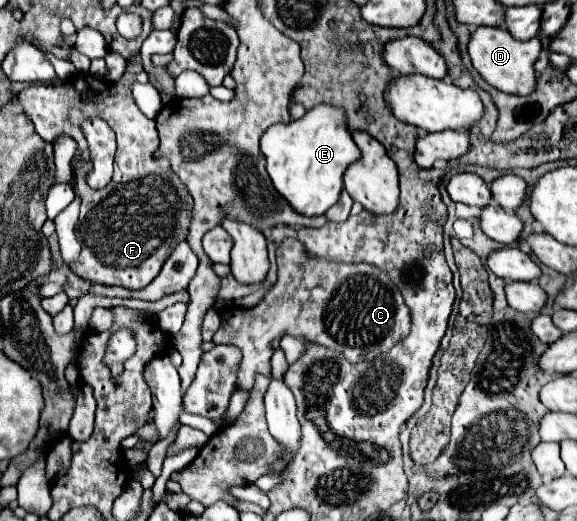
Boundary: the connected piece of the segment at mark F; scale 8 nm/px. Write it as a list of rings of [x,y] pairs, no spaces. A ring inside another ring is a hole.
[[[127,62],[125,74],[115,84],[103,82],[89,72],[77,72],[59,88],[31,86],[17,94],[43,140],[53,144],[59,135],[67,134],[78,144],[75,154],[81,154],[88,162],[73,170],[73,190],[81,198],[81,212],[75,224],[81,254],[69,264],[69,268],[79,278],[105,286],[131,288],[133,284],[149,284],[159,274],[175,246],[187,240],[191,224],[193,198],[187,192],[187,186],[183,186],[179,176],[171,170],[167,158],[153,156],[159,148],[155,120],[149,120],[139,112],[131,96],[131,86],[139,72],[143,72],[143,64]],[[91,117],[103,118],[113,128],[119,146],[113,178],[101,190],[89,188],[86,180],[92,164],[81,122]]]

